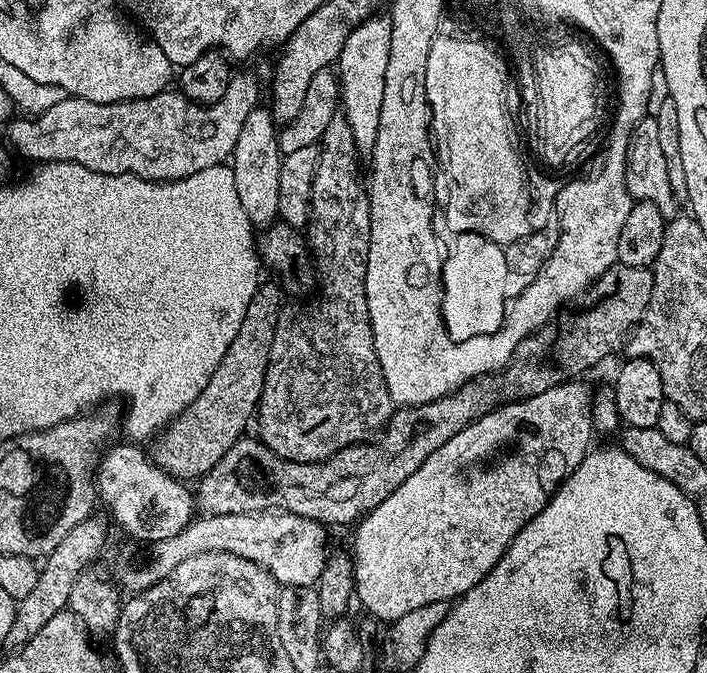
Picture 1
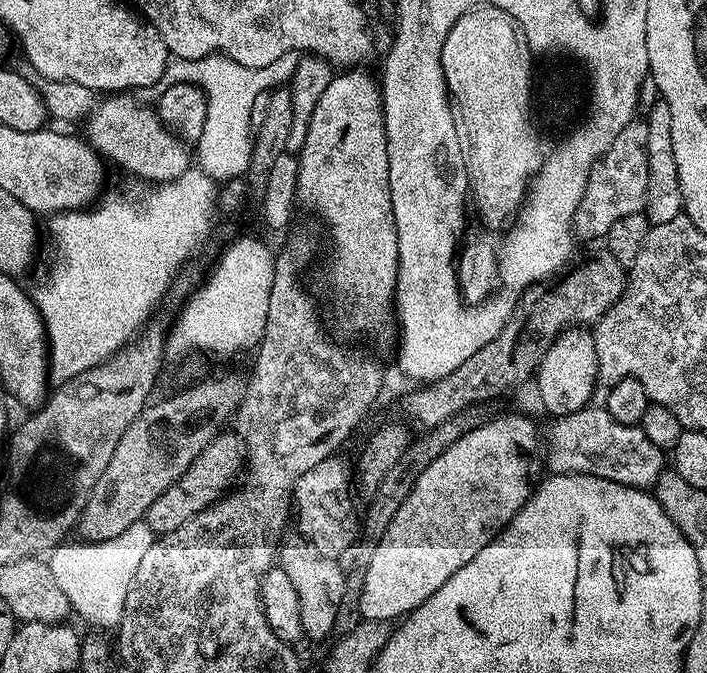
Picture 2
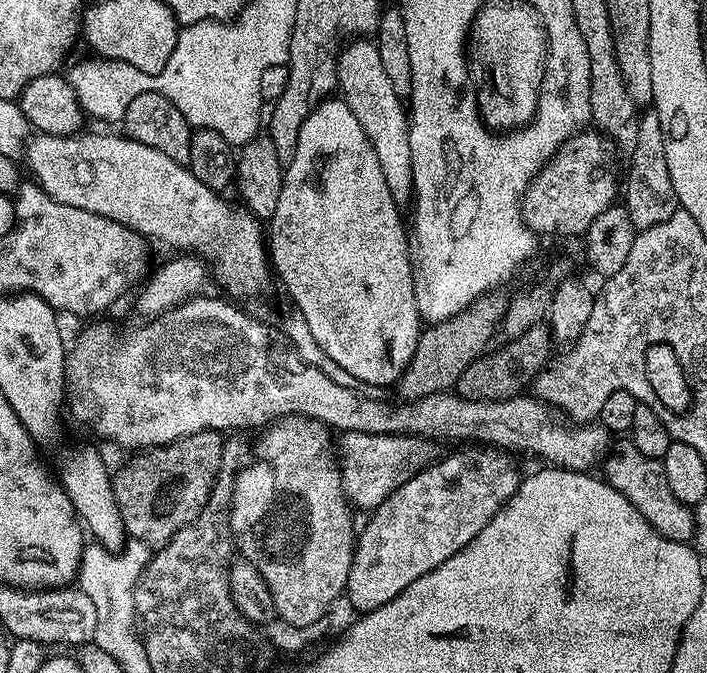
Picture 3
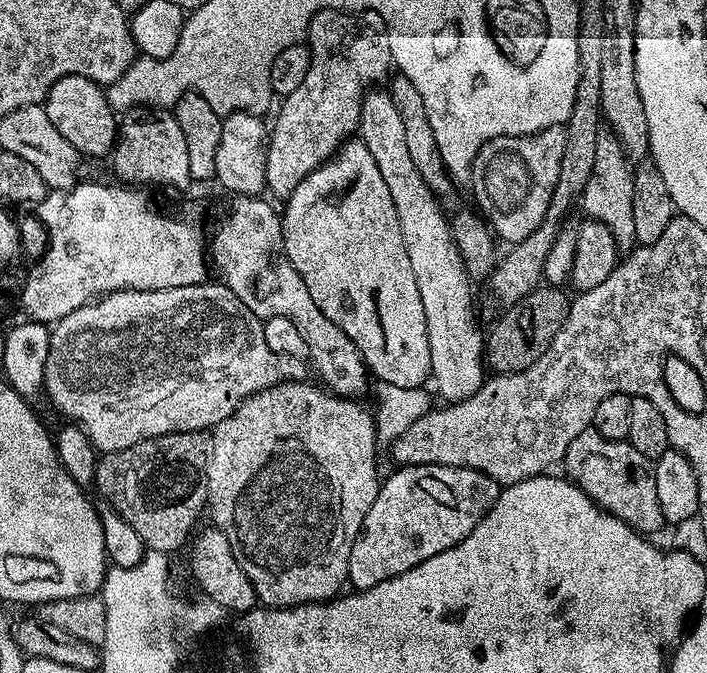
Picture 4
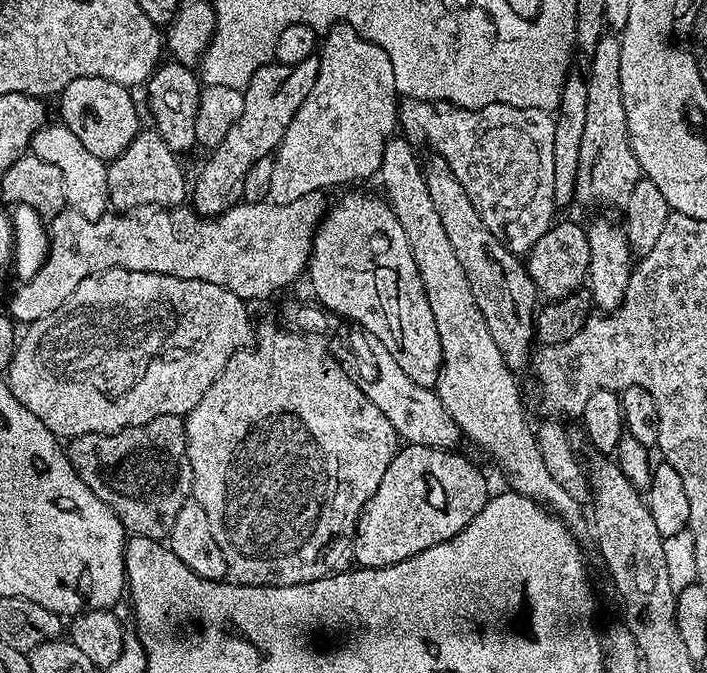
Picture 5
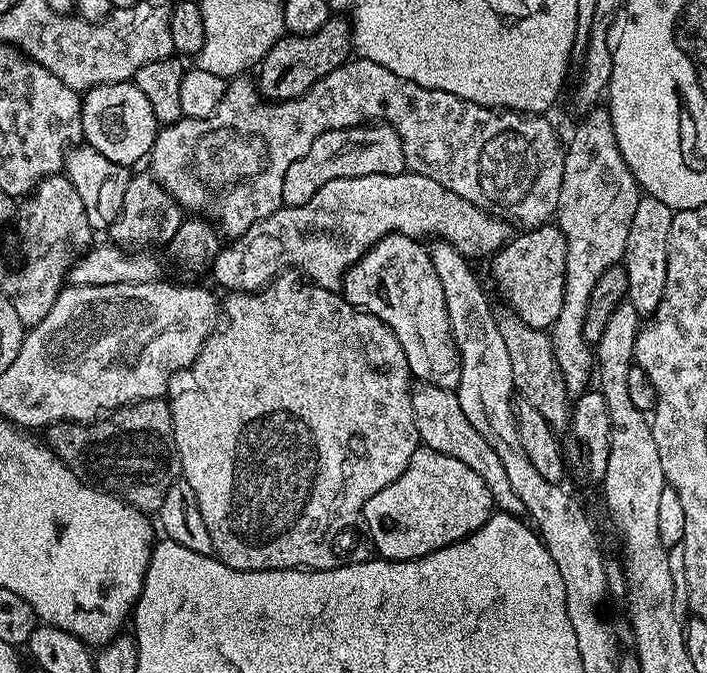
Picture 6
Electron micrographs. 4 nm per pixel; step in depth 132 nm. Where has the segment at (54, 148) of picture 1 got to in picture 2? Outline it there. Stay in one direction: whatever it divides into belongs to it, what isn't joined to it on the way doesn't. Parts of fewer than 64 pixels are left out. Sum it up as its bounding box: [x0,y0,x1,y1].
[86,94,190,185]

